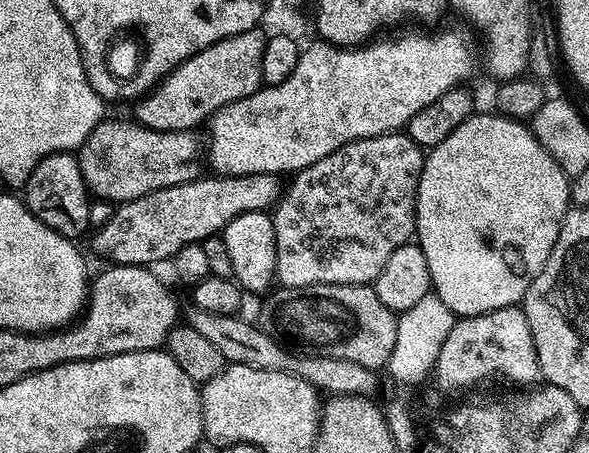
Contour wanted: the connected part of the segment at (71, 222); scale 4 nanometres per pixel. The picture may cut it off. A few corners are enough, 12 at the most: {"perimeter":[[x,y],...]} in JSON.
{"perimeter":[[77,154],[44,157],[24,202],[48,229],[78,241],[92,196]]}

